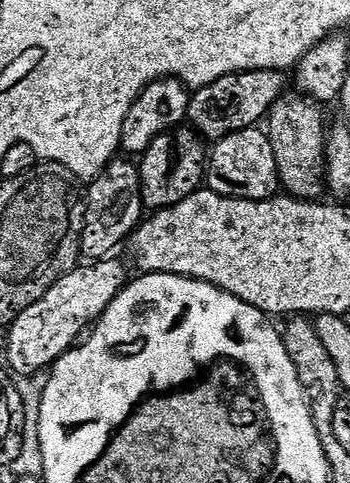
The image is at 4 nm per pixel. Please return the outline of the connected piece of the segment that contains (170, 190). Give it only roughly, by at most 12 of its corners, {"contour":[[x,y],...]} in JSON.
{"contour":[[187,127],[163,133],[137,168],[144,210],[199,192],[209,153]]}

